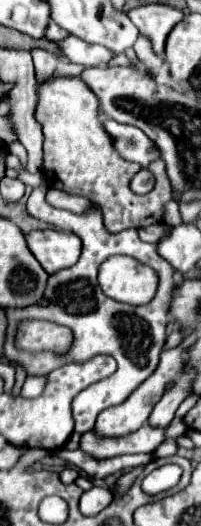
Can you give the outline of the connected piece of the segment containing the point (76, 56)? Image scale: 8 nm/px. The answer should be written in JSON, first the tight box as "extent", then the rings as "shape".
{"extent":[60,35,114,67],"shape":[[[72,35],[66,37],[64,43],[60,43],[60,49],[64,49],[66,59],[70,59],[72,63],[80,63],[84,67],[104,67],[114,57],[114,51],[102,45],[90,45]]]}

